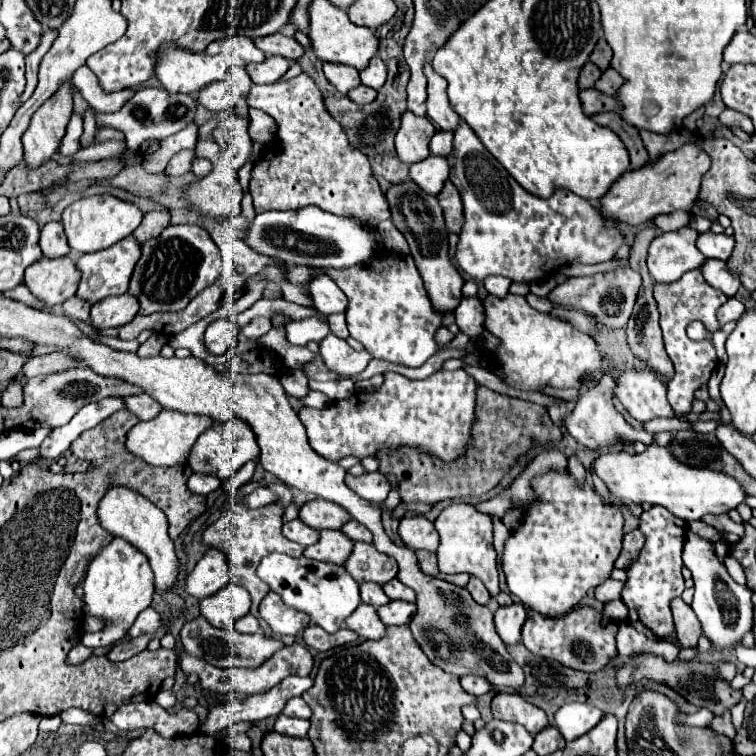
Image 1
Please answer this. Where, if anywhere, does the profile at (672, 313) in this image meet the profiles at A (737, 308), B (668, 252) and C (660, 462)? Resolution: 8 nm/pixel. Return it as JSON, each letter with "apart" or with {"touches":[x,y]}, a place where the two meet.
{"A":{"touches":[718,309]},"B":{"touches":[679,278]},"C":"apart"}

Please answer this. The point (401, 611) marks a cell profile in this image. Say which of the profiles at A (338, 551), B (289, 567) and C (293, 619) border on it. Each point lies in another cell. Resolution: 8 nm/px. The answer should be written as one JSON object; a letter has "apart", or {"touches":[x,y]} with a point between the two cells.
{"A":"apart","B":"apart","C":"apart"}

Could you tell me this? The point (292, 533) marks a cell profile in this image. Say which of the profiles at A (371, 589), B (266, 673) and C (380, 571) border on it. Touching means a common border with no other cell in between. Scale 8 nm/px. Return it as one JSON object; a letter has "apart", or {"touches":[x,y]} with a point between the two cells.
{"A":"apart","B":"apart","C":"apart"}

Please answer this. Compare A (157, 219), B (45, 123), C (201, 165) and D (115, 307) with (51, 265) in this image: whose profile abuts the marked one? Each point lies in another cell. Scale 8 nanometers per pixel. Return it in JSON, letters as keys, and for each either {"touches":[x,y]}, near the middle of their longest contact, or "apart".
{"A":"apart","B":"apart","C":"apart","D":"apart"}

